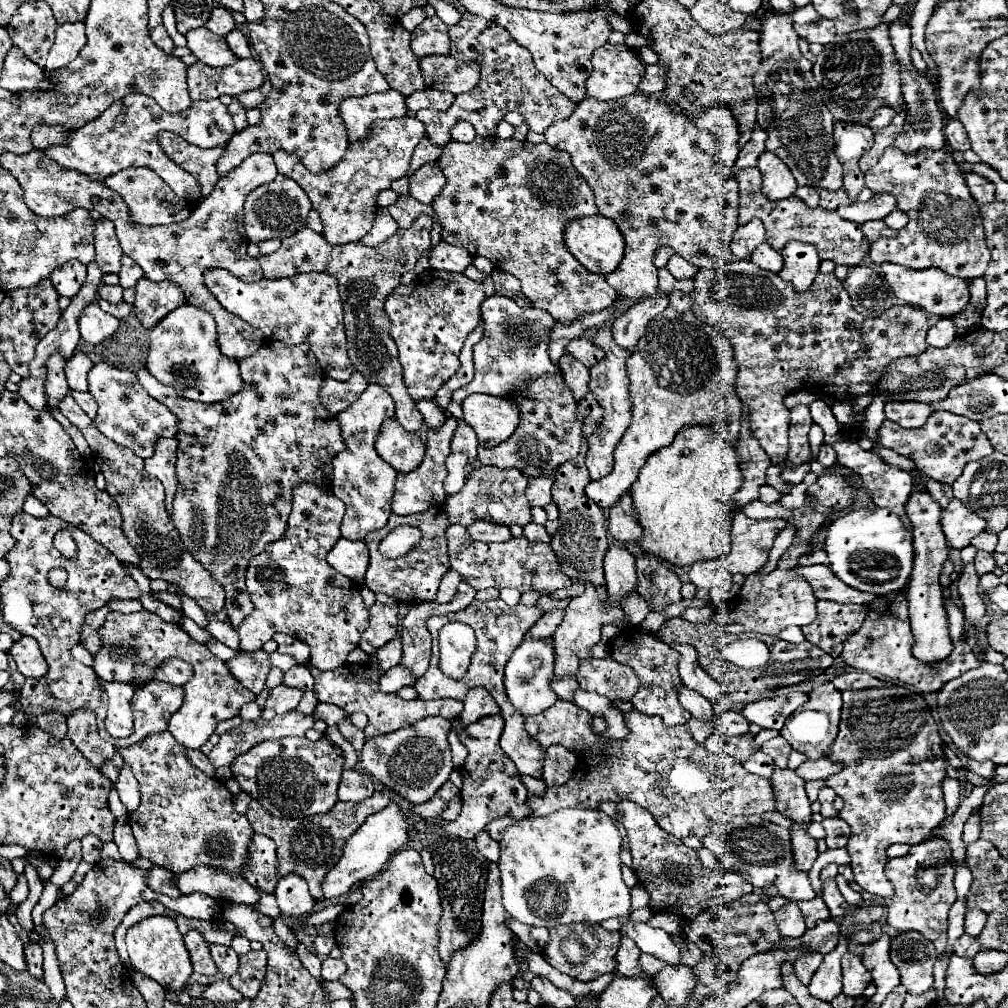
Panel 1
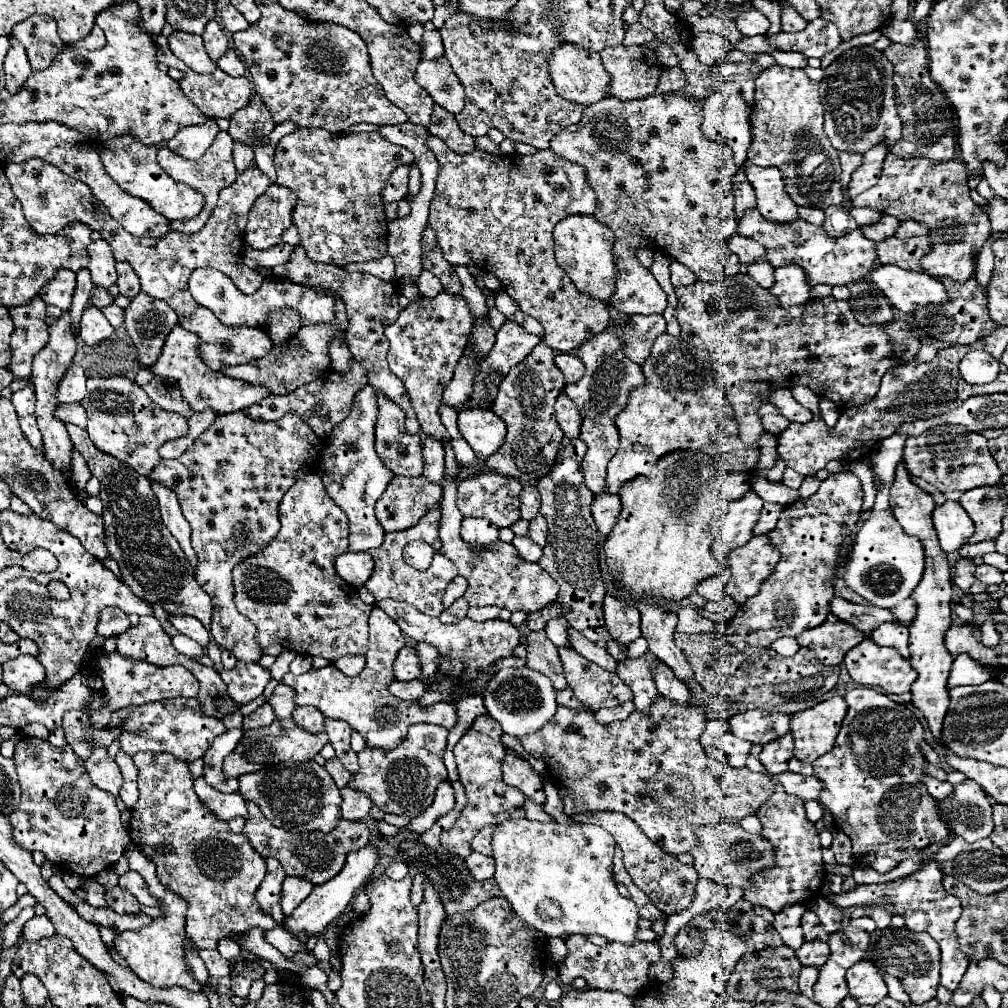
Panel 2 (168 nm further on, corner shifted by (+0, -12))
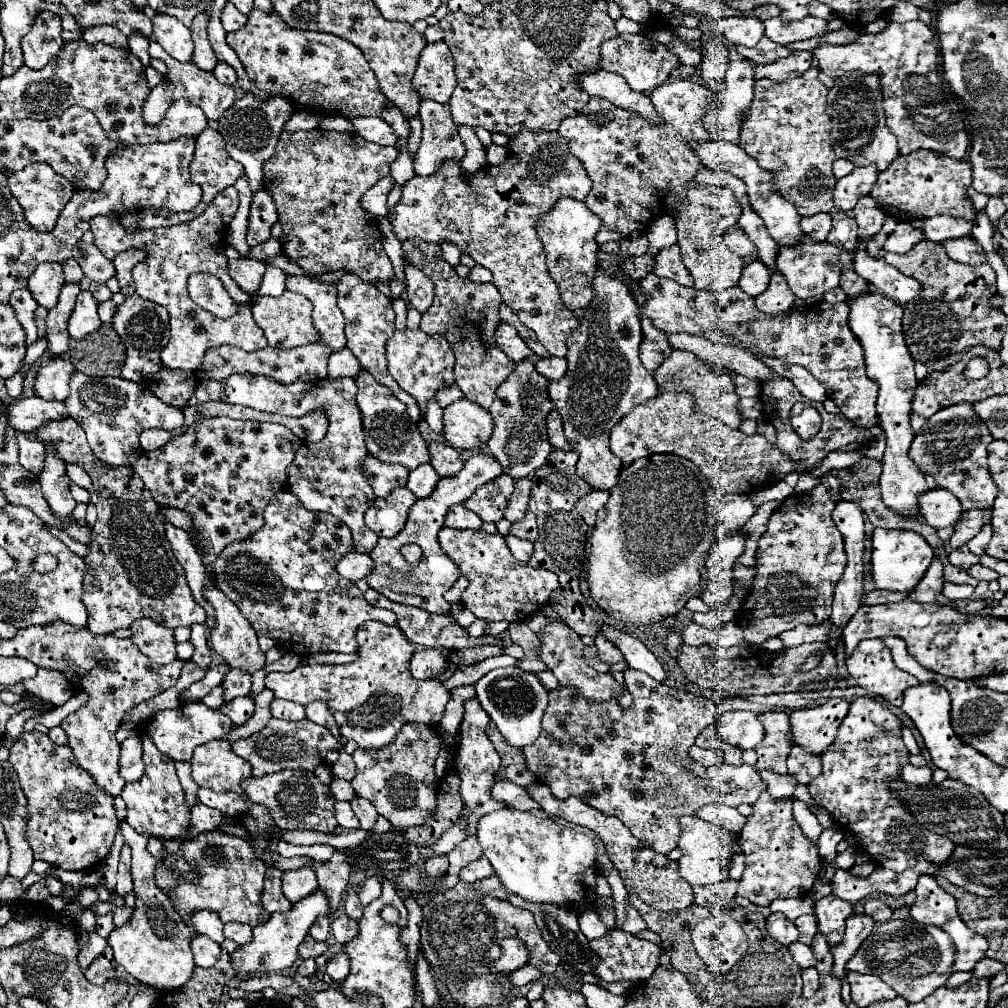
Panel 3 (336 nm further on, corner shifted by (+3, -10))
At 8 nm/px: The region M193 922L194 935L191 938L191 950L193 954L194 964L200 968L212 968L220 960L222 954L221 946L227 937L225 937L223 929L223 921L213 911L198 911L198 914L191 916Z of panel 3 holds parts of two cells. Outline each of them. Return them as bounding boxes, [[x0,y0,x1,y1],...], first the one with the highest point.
[[191,911,227,946],[191,933,221,968]]

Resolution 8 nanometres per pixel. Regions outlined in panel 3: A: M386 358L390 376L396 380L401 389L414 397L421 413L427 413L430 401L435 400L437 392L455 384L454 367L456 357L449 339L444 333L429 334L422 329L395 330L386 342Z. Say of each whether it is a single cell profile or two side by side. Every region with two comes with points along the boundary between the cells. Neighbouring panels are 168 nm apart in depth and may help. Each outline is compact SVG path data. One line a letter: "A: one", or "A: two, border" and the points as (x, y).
A: one

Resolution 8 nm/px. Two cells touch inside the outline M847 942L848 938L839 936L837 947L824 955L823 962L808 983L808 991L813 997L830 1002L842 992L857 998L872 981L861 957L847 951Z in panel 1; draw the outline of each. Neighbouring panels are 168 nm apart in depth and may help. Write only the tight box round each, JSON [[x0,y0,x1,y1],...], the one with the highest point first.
[[808,936,848,1002],[841,952,872,998]]

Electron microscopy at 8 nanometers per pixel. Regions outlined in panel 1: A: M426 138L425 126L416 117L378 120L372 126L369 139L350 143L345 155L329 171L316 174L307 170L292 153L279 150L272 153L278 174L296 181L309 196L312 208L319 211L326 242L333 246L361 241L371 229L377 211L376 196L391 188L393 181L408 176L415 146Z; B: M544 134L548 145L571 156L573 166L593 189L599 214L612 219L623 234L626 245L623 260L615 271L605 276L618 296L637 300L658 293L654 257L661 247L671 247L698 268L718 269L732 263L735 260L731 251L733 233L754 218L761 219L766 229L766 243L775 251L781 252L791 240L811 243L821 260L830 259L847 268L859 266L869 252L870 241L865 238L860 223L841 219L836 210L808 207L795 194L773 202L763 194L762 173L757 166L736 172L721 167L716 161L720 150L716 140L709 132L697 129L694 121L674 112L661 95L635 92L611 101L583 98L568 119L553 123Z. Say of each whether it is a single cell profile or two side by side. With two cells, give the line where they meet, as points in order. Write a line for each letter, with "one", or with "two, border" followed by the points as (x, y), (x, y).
A: one
B: two, border (734, 172), (733, 177), (736, 181), (739, 197), (736, 222), (739, 225)

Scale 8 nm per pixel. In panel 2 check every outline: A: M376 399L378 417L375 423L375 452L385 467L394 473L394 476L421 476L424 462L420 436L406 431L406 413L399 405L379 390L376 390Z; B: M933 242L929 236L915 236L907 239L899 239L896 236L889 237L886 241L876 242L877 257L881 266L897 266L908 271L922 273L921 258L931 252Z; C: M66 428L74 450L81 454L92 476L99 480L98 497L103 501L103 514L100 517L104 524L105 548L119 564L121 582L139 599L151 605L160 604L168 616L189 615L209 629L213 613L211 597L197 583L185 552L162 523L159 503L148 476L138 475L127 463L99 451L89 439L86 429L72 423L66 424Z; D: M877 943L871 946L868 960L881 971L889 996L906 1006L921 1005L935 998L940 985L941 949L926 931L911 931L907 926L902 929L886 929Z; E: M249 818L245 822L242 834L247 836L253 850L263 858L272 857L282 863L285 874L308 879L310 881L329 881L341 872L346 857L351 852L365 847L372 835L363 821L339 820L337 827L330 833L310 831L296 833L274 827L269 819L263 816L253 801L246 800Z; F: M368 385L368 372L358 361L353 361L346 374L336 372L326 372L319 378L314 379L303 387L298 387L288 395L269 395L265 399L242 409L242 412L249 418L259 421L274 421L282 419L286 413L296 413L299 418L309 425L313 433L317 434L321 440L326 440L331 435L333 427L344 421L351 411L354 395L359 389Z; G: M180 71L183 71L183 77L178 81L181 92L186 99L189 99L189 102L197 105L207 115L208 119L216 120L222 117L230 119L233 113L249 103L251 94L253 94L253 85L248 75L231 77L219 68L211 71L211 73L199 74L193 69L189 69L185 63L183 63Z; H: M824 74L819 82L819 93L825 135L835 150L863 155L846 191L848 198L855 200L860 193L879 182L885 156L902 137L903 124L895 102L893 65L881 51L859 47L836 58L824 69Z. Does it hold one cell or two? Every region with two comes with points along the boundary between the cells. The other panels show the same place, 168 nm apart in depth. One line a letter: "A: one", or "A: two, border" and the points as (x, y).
A: one
B: one
C: one
D: two, border (881, 971), (890, 974), (900, 983), (901, 989), (912, 1003)
E: one
F: one
G: one
H: two, border (889, 148), (884, 143), (878, 142), (863, 155)

